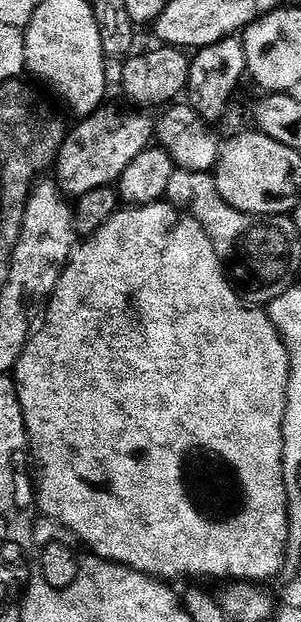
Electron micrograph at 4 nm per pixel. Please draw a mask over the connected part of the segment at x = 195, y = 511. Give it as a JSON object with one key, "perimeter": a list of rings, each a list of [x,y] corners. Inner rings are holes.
{"perimeter":[[[161,201],[161,202],[156,202],[156,203],[151,203],[151,204],[149,204],[149,205],[148,205],[148,206],[137,206],[137,207],[136,207],[136,208],[135,208],[135,209],[123,209],[123,210],[124,210],[124,211],[118,211],[118,209],[116,209],[116,210],[113,210],[113,211],[112,211],[112,212],[111,212],[111,215],[110,215],[110,217],[109,217],[109,221],[108,221],[108,222],[107,222],[107,230],[103,230],[103,234],[101,234],[101,235],[99,235],[99,238],[96,238],[96,242],[92,242],[92,247],[84,247],[84,251],[80,251],[80,255],[76,255],[76,263],[72,263],[72,267],[68,267],[68,275],[64,275],[64,283],[61,283],[61,284],[60,284],[60,291],[58,291],[58,292],[57,292],[57,295],[56,295],[56,300],[55,300],[55,302],[54,302],[54,304],[52,304],[52,311],[51,311],[51,318],[48,318],[48,327],[44,327],[44,331],[40,331],[40,335],[36,335],[36,343],[32,343],[32,347],[28,347],[28,351],[27,351],[27,354],[26,354],[26,355],[24,355],[24,363],[21,363],[21,361],[18,361],[18,365],[17,365],[17,367],[16,367],[16,368],[17,368],[17,369],[19,369],[19,371],[20,371],[20,385],[19,385],[19,386],[18,386],[18,387],[17,387],[17,388],[16,388],[16,395],[24,395],[24,406],[22,406],[22,413],[23,413],[23,414],[24,414],[24,424],[25,424],[25,425],[26,425],[26,429],[27,429],[27,430],[28,430],[28,442],[29,442],[29,444],[30,444],[30,449],[31,449],[31,452],[35,452],[35,453],[37,453],[37,455],[40,455],[40,463],[44,463],[44,503],[43,503],[43,504],[42,504],[42,505],[41,505],[41,506],[40,506],[40,507],[39,507],[39,510],[40,510],[40,511],[41,511],[41,512],[43,512],[43,514],[48,514],[48,515],[49,515],[49,517],[50,517],[50,518],[52,518],[52,519],[57,519],[57,521],[58,521],[58,522],[60,522],[60,523],[57,523],[57,524],[59,524],[59,526],[60,526],[60,527],[61,527],[61,528],[63,528],[63,530],[65,530],[65,531],[73,531],[73,532],[74,532],[74,533],[76,533],[76,534],[77,534],[77,535],[78,535],[78,537],[79,537],[79,538],[80,538],[80,542],[81,542],[81,544],[83,544],[83,546],[84,546],[84,547],[85,547],[85,548],[87,548],[87,550],[88,550],[88,551],[89,551],[89,552],[91,552],[91,554],[94,554],[94,555],[98,555],[98,556],[100,556],[100,558],[101,558],[101,559],[108,559],[108,560],[109,560],[109,561],[110,561],[110,562],[112,562],[112,563],[120,563],[120,564],[122,564],[122,565],[123,565],[123,567],[129,567],[129,568],[130,568],[130,569],[134,569],[134,570],[135,570],[135,571],[141,571],[141,572],[142,572],[142,573],[143,573],[143,575],[150,575],[150,576],[153,576],[153,577],[155,577],[155,578],[157,578],[157,579],[160,579],[160,578],[162,578],[162,576],[164,576],[164,575],[184,575],[184,571],[208,571],[208,575],[268,575],[268,571],[276,571],[276,563],[280,563],[280,551],[284,551],[284,486],[282,486],[282,481],[281,481],[281,479],[280,479],[280,411],[284,411],[284,347],[280,347],[280,339],[276,339],[276,331],[272,331],[272,327],[268,327],[268,323],[267,323],[267,322],[266,322],[266,320],[265,320],[265,319],[264,319],[264,315],[248,315],[248,311],[240,311],[240,303],[236,303],[236,299],[232,299],[232,291],[228,291],[228,284],[226,284],[226,283],[224,283],[224,279],[221,279],[221,274],[220,274],[220,270],[221,270],[221,269],[222,269],[222,267],[217,267],[217,262],[218,262],[218,260],[217,260],[217,255],[214,255],[214,254],[213,254],[213,250],[214,250],[214,247],[213,247],[213,246],[212,246],[212,245],[210,245],[210,242],[209,242],[209,239],[208,239],[208,238],[205,238],[205,237],[204,237],[204,235],[201,235],[201,231],[200,231],[200,227],[198,227],[198,226],[196,226],[196,224],[195,224],[195,223],[190,223],[190,222],[185,222],[185,221],[178,221],[178,220],[177,220],[177,214],[176,214],[176,213],[175,213],[175,206],[173,206],[173,204],[172,204],[172,203],[170,203],[170,204],[168,204],[168,201]]]}

